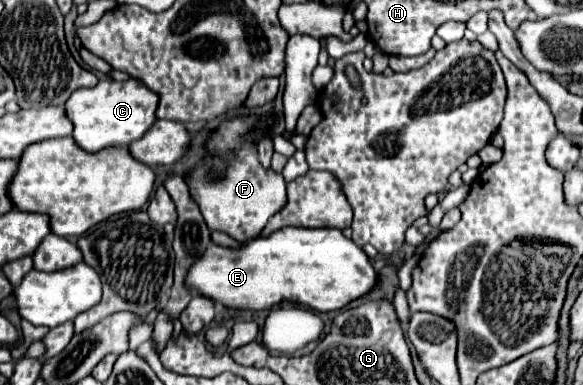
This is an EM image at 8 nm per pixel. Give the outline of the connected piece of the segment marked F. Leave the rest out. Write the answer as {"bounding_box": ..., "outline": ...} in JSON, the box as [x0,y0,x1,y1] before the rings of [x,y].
{"bounding_box":[187,118,287,242],"outline":[[[251,118],[231,120],[217,130],[213,140],[207,142],[209,154],[227,158],[227,164],[223,170],[225,178],[221,182],[209,182],[205,168],[197,168],[191,174],[191,178],[187,180],[191,194],[197,200],[209,230],[225,232],[239,242],[247,242],[247,240],[253,240],[255,236],[259,236],[261,230],[265,228],[267,220],[275,212],[279,212],[283,208],[283,204],[287,202],[283,176],[275,174],[271,168],[265,170],[257,160],[257,146],[243,140],[243,134],[251,130],[251,124],[253,124]]]}

